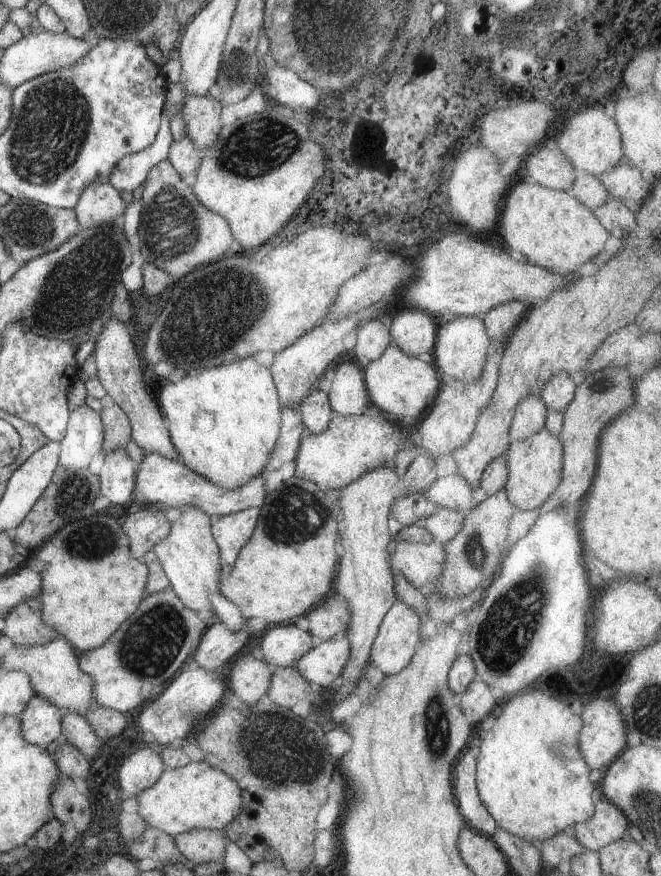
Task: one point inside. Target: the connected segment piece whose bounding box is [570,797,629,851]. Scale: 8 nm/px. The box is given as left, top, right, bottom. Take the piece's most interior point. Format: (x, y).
(608, 824)

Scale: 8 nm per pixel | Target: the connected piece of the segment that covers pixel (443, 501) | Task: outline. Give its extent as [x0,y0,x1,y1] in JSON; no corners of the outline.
[421,475,477,514]

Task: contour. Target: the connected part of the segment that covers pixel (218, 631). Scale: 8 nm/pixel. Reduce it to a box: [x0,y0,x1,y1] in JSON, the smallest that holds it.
[190,621,249,671]

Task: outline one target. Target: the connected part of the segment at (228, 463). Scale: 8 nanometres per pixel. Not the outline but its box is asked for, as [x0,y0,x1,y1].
[157,356,282,489]

